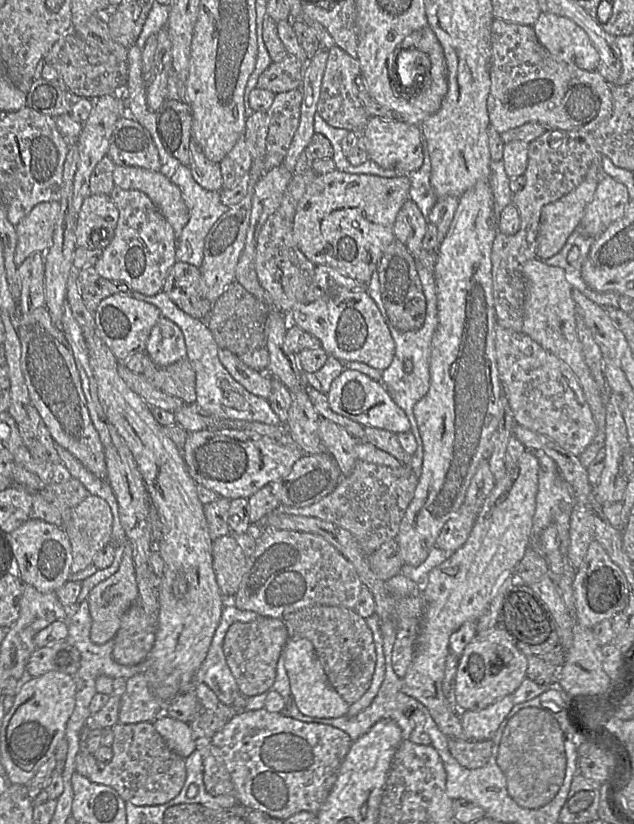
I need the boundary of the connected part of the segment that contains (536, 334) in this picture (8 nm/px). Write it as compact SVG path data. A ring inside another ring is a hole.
M537 258L526 262L523 275L526 298L522 333L562 360L574 372L593 416L596 422L599 422L599 435L596 437L596 442L599 447L603 448L605 444L606 407L602 394L584 360L582 346L577 336L575 318L577 305L572 298L573 287L566 280L565 271L562 268L549 266Z

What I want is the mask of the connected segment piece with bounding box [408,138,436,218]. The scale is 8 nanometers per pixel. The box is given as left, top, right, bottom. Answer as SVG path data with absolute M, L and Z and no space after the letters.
M422 138L424 161L422 166L409 174L409 198L420 208L427 218L436 202L436 196L431 185L431 163L428 156L427 143Z

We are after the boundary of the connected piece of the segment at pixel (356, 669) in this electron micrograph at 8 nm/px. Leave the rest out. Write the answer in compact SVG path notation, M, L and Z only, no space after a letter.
M316 605L288 613L281 619L287 627L290 638L306 638L312 642L330 685L348 704L357 702L367 692L376 670L376 647L366 620L354 609Z

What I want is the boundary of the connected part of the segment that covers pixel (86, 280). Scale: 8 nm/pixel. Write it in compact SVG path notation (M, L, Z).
M85 267L76 271L78 288L86 307L94 313L100 302L113 294L136 293L141 296L147 296L140 292L132 290L124 282L109 280L98 274L94 267Z

